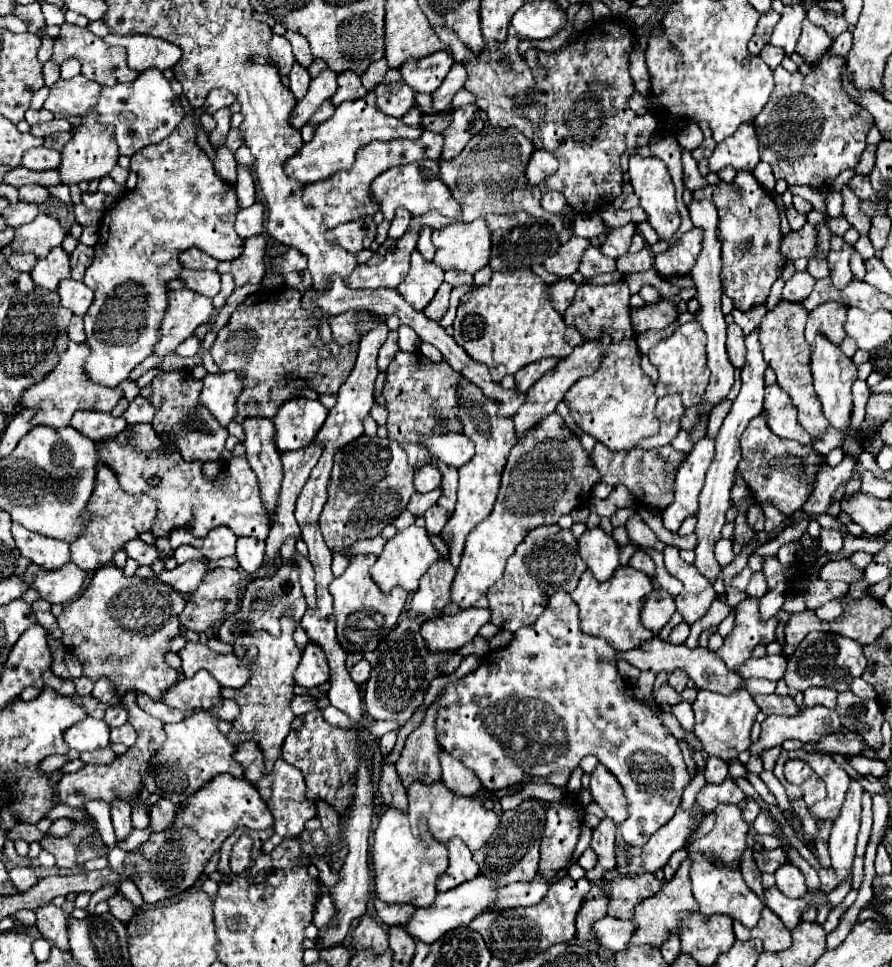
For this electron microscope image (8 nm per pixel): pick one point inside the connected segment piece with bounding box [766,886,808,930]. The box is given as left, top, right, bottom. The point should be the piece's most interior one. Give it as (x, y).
(789, 910)

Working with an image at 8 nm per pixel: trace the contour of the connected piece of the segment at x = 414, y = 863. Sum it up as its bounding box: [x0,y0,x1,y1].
[372,808,448,908]

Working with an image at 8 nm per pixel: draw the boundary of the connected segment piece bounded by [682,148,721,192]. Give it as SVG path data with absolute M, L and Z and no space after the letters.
M682 148L682 162L683 162L683 184L684 188L693 192L699 188L702 188L708 184L719 184L721 179L717 173L713 173L713 179L704 179L698 170L698 165L695 159L692 157L690 151Z

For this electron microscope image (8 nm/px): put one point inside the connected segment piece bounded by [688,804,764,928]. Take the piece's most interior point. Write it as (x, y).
(717, 885)

